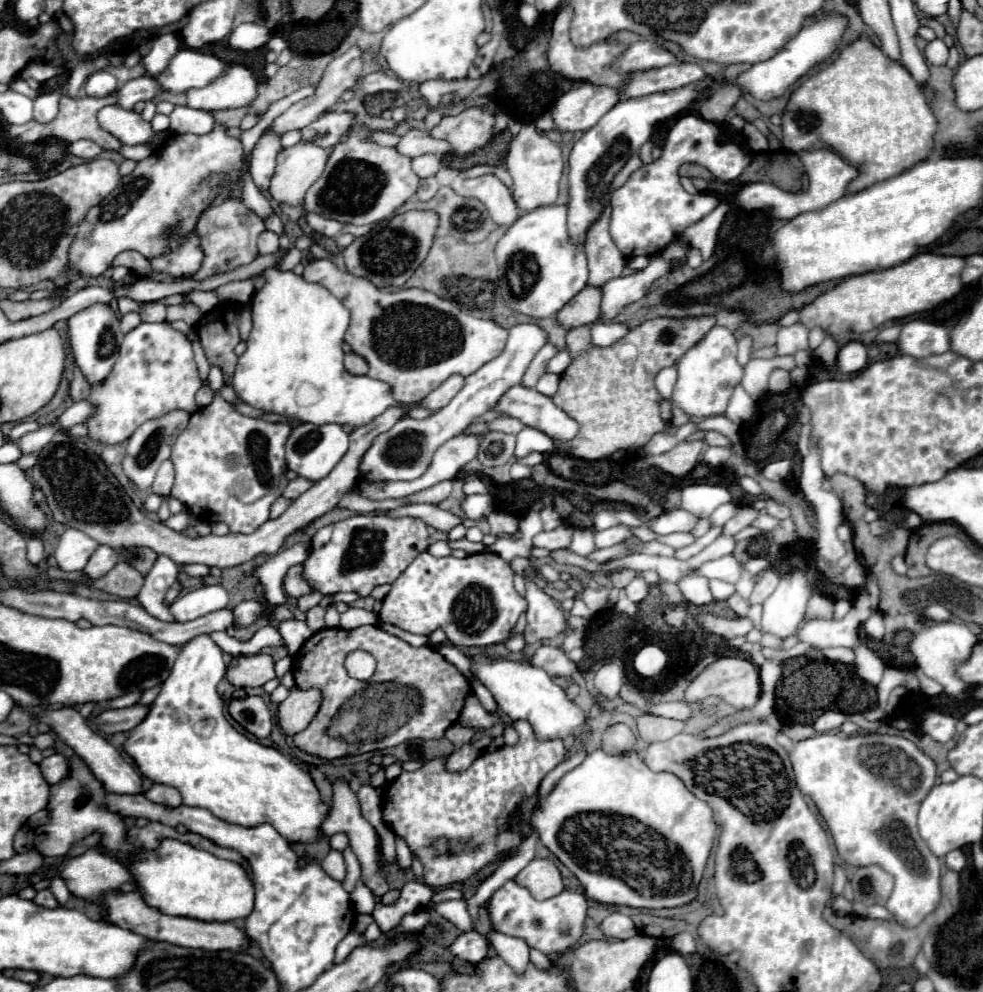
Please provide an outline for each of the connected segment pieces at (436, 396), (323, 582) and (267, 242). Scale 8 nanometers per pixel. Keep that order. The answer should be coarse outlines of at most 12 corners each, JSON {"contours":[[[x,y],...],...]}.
{"contours":[[[451,375],[419,401],[419,407],[439,411],[457,395],[463,377]],[[413,517],[319,529],[303,579],[367,597],[429,547]],[[273,231],[259,235],[259,253],[267,255],[279,247],[279,235]]]}

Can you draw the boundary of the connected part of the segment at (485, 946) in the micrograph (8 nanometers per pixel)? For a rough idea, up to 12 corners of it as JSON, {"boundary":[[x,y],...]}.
{"boundary":[[479,931],[463,933],[451,951],[469,963],[487,957],[489,941]]}

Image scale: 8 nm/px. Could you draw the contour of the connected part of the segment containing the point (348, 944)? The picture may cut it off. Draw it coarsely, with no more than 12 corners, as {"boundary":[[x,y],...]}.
{"boundary":[[351,931],[335,953],[335,963],[343,963],[355,947],[365,945],[361,933]]}

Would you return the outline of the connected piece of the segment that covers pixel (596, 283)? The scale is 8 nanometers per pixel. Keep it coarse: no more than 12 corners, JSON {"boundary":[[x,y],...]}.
{"boundary":[[609,205],[587,233],[589,287],[625,269],[609,237]]}

